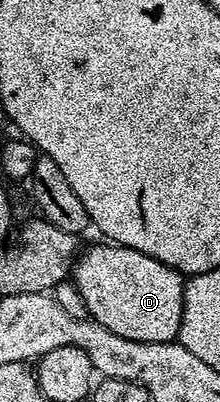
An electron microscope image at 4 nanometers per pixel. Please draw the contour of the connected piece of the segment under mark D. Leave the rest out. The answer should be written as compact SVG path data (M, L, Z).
M123 242L103 243L85 248L73 265L73 283L85 298L88 317L133 342L174 341L183 313L183 273L149 258L146 250L126 248Z

